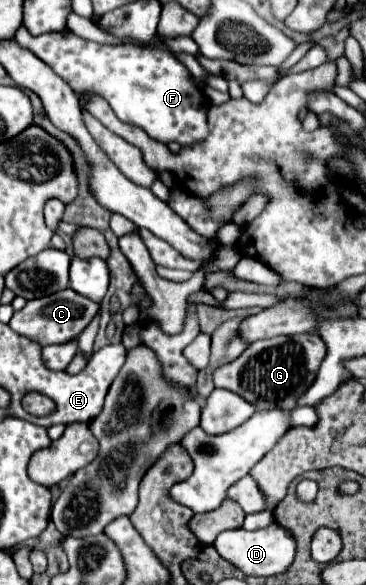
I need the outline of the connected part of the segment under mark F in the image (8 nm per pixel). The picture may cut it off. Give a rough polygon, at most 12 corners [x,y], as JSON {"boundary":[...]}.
{"boundary":[[16,42],[158,142],[208,136],[210,102],[164,44]]}

